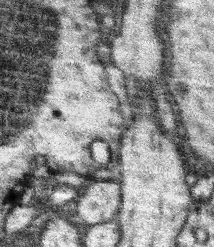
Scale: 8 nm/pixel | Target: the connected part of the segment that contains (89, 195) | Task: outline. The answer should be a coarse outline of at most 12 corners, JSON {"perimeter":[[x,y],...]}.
{"perimeter":[[90,180],[81,190],[77,216],[89,227],[120,210],[119,184]]}

